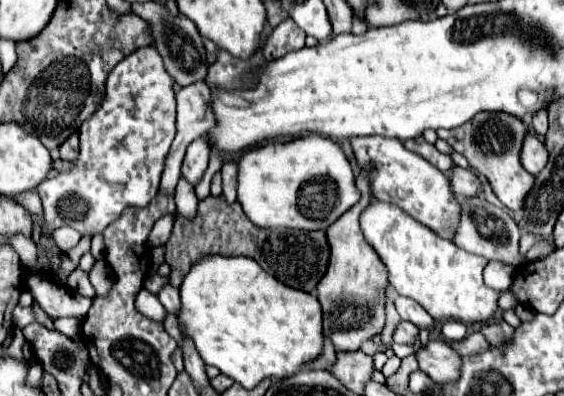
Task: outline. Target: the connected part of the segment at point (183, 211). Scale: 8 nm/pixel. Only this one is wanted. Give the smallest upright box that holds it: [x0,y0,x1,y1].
[174,178,198,218]

